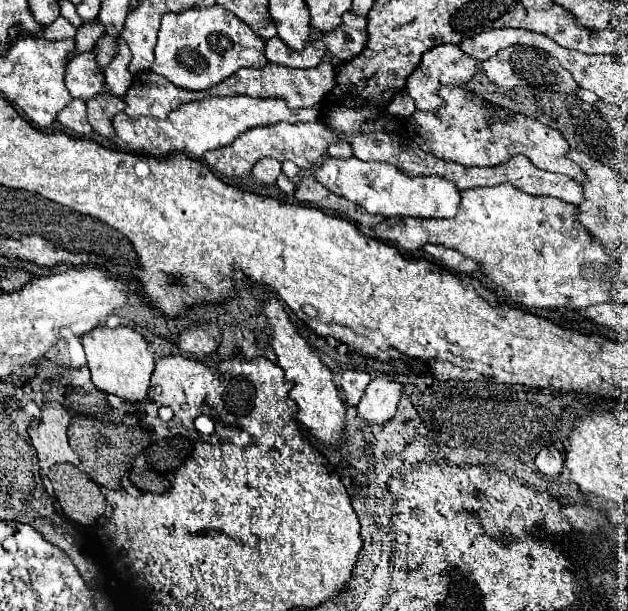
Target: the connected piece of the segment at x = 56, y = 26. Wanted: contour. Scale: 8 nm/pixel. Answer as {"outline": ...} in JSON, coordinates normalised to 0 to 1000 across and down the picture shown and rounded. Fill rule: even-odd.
{"outline":[[[94,26],[84,39],[72,46],[72,52],[59,56],[59,62],[75,62],[75,65],[104,65],[104,62],[119,62],[123,46],[100,26]]]}

